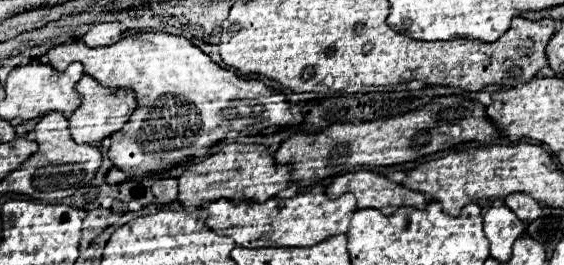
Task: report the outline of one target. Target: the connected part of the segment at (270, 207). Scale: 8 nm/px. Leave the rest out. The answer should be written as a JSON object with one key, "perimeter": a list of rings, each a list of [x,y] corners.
{"perimeter":[[[305,192],[289,200],[271,198],[265,204],[257,202],[235,204],[231,200],[215,200],[209,204],[207,226],[219,234],[231,236],[243,248],[269,248],[269,246],[303,248],[303,246],[315,246],[337,234],[347,234],[355,210],[357,202],[353,194],[345,194],[331,200],[325,194]]]}

